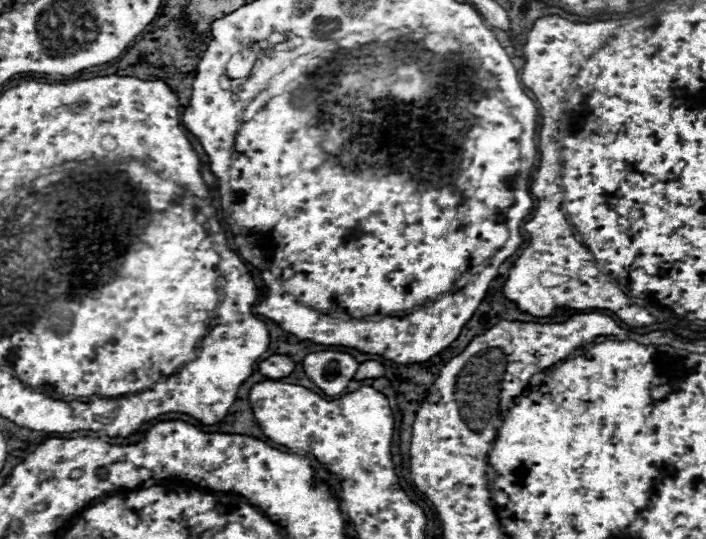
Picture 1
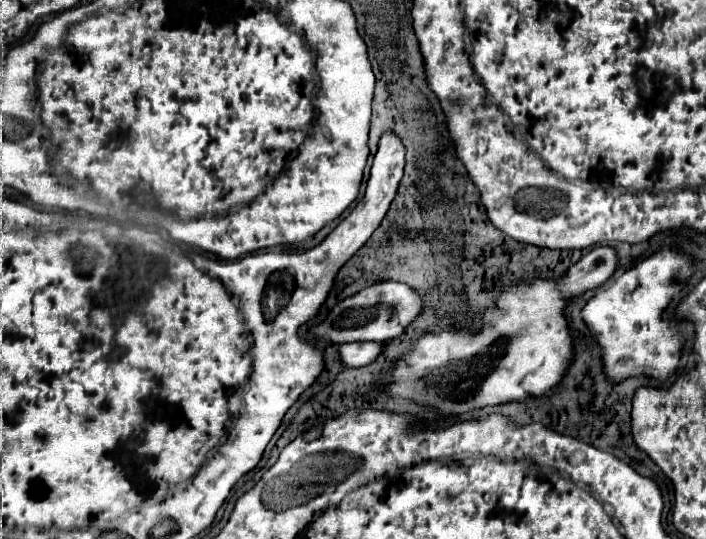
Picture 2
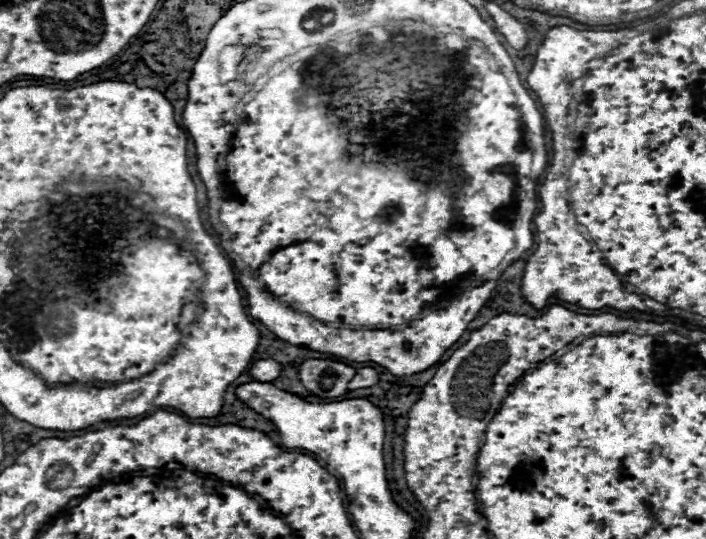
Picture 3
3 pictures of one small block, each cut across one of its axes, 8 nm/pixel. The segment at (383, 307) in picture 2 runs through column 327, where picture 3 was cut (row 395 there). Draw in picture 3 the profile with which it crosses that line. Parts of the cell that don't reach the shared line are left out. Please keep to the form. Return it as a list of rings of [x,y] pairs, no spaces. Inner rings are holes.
[[[310,358],[300,366],[300,380],[302,384],[316,396],[320,398],[338,398],[348,390],[348,382],[352,380],[352,376],[356,374],[356,370],[340,360],[320,360],[320,358]]]

